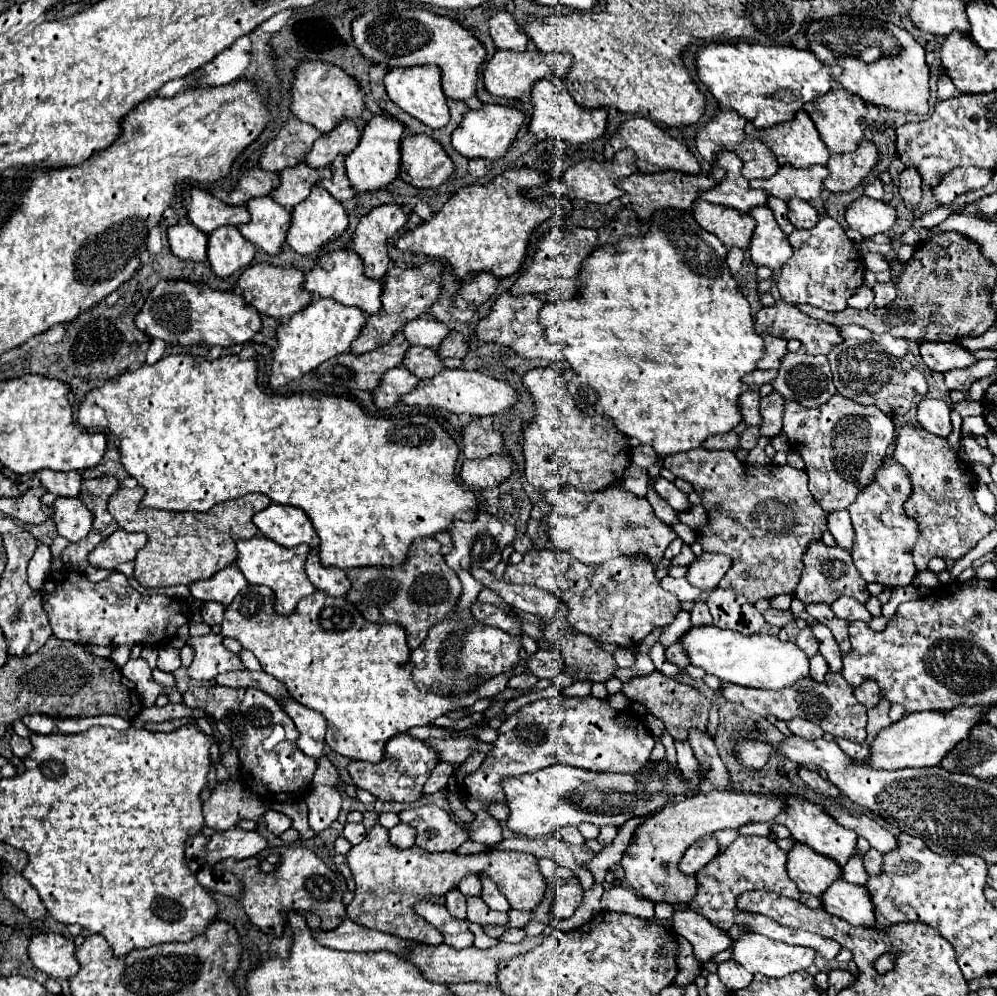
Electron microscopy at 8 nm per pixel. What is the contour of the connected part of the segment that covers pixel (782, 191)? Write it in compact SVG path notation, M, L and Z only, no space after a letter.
M780 166L772 178L766 180L750 180L750 188L768 190L768 194L788 200L798 196L802 200L814 200L820 196L822 180L828 176L826 166L810 166L810 168L794 168L794 166Z

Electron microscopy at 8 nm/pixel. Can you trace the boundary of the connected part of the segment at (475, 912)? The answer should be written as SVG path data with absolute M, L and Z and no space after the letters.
M470 896L470 898L466 900L466 906L468 906L468 916L466 916L466 918L468 918L470 922L506 926L508 916L506 916L504 912L494 912L494 910L490 910L480 896Z

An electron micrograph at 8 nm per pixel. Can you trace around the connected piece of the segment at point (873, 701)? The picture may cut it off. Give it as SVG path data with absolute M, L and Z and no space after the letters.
M866 680L854 690L856 700L860 700L860 704L866 704L866 708L874 708L878 704L878 694L880 694L880 688L872 680Z

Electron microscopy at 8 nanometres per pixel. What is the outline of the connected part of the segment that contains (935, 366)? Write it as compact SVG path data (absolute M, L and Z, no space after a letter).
M920 342L920 356L934 372L968 368L976 362L976 358L956 342Z

